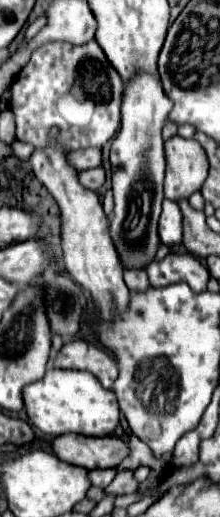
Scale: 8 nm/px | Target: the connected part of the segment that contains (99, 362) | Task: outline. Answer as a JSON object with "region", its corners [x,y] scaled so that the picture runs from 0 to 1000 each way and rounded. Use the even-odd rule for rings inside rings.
{"region":[[[386,658],[305,662],[268,677],[241,708],[250,712],[314,712],[314,716],[395,716],[486,754],[514,747],[514,739],[532,731],[532,708],[523,708],[514,689],[486,677],[468,677],[459,669],[405,665]]]}

